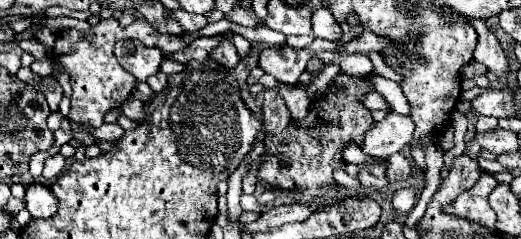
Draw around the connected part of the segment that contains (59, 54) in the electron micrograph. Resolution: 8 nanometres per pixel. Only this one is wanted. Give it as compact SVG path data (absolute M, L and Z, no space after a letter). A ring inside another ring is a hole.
M108 18L100 20L94 28L84 30L84 32L74 30L74 28L64 28L56 34L56 42L52 46L52 52L56 54L56 60L62 64L62 68L68 72L70 84L72 84L72 104L70 104L68 120L74 120L78 124L90 124L90 126L98 128L98 126L104 124L104 116L106 116L108 110L118 108L118 106L124 104L124 100L128 98L128 94L136 86L136 78L132 78L116 62L114 47L119 40L133 40L135 38L146 46L160 48L162 56L168 56L168 54L174 54L178 50L186 48L186 42L184 42L182 36L178 36L178 34L160 34L144 18L136 18L130 26L121 26L118 19Z

